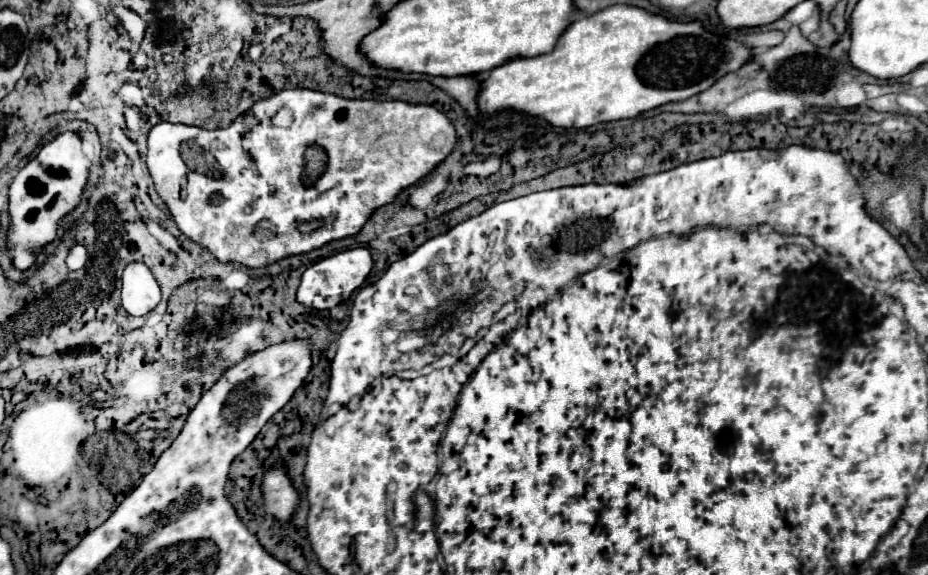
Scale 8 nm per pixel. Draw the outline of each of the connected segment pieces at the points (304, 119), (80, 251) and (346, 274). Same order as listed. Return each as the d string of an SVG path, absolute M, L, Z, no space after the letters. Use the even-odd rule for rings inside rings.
M283 90L279 94L273 94L271 98L265 98L265 100L259 100L257 104L251 106L249 112L245 112L243 116L239 116L229 128L223 128L223 130L203 130L203 128L197 128L197 126L187 126L187 124L171 124L171 122L159 122L151 128L149 132L149 150L147 150L147 166L149 166L149 172L153 176L153 182L155 182L155 190L157 194L165 200L167 208L171 210L171 216L173 220L177 222L179 230L189 236L193 242L205 246L219 262L239 262L243 266L249 266L249 268L265 268L281 258L287 258L287 256L293 256L293 254L305 254L305 252L311 252L315 248L321 248L323 244L331 242L331 240L339 240L339 238L347 238L347 236L355 236L363 224L369 220L369 216L373 214L375 208L383 206L383 204L389 204L395 200L395 196L415 184L417 180L421 180L425 174L429 174L439 162L443 162L447 158L447 154L451 154L451 150L455 148L455 128L453 124L449 122L449 118L445 114L441 114L437 108L433 106L427 106L427 104L407 104L407 102L379 102L379 100L347 100L347 98L341 98L341 96L335 96L335 94L323 94L323 92L315 92L315 90ZM281 108L287 108L291 110L293 114L293 122L289 128L277 128L273 126L273 118L275 114L281 110ZM181 144L197 144L201 146L205 152L209 152L217 164L219 164L219 178L209 178L205 174L199 174L195 170L191 170L183 156L181 156ZM309 146L321 146L325 148L327 152L327 172L317 180L315 186L311 188L305 188L301 184L301 172L303 172L303 166L305 166L305 150Z
M75 244L75 246L69 250L67 266L69 266L69 270L79 270L79 268L83 268L85 260L87 260L87 248L81 246L81 244Z
M359 246L353 250L345 250L345 252L337 252L333 256L327 256L315 264L311 264L301 278L301 286L297 290L297 300L305 306L311 306L315 310L329 310L345 300L349 300L349 296L353 294L353 290L357 290L365 278L369 276L373 268L373 260L367 248Z

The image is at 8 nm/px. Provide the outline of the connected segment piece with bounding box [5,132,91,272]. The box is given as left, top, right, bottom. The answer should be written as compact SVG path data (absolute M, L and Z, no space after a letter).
M63 132L55 140L41 144L37 154L17 172L9 184L9 224L5 232L5 248L15 270L31 270L37 264L37 254L57 238L61 220L81 202L89 166L91 160L83 152L79 134Z

